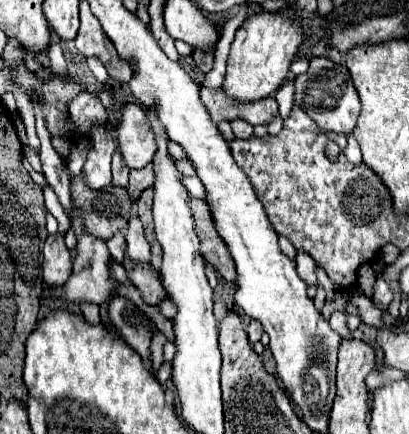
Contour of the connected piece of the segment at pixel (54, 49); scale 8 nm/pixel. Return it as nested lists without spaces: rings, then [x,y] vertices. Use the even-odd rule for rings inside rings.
[[[50,40],[46,54],[48,54],[50,62],[52,62],[52,70],[54,70],[58,76],[68,76],[68,66],[66,66],[62,48],[60,48],[60,44],[58,44],[56,40]]]

